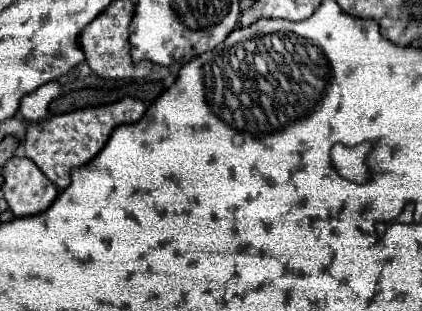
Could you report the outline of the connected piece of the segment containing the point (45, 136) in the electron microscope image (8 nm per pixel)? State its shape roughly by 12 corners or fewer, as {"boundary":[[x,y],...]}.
{"boundary":[[139,99],[85,107],[27,127],[25,155],[59,187],[115,127]]}

